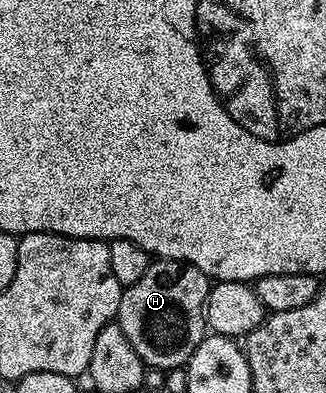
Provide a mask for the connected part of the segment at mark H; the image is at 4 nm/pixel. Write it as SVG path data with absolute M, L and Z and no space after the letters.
M157 259L150 262L147 273L135 281L135 285L124 288L119 301L115 322L123 329L123 337L131 341L131 349L139 353L146 368L157 371L173 371L184 368L195 349L204 341L207 334L205 326L205 302L209 296L211 280L195 265L182 263L179 259Z

